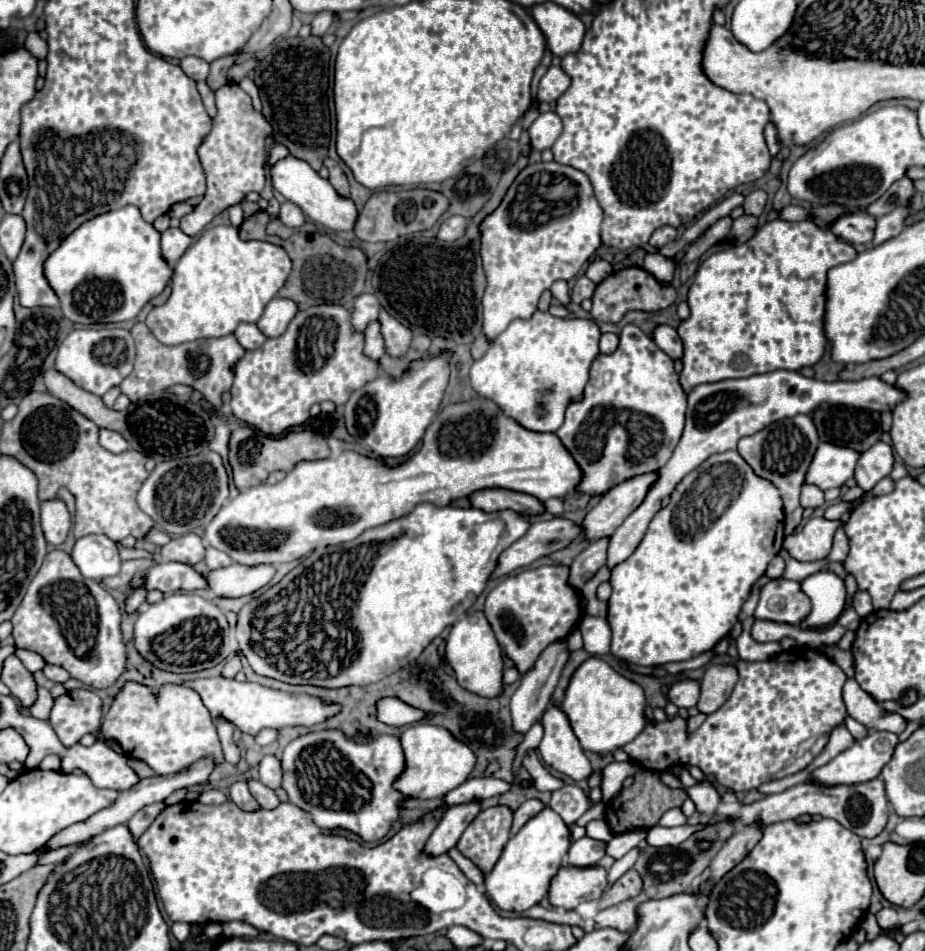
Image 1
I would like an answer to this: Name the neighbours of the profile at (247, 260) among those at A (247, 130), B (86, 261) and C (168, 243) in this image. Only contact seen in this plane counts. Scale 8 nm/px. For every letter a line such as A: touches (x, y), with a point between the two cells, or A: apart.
A: touches (202, 230)
B: touches (172, 276)
C: touches (184, 252)

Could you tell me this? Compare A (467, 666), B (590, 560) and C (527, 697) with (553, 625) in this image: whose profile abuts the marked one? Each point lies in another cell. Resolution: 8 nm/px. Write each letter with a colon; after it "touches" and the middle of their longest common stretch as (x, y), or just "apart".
A: touches (494, 632)
B: touches (568, 582)
C: touches (542, 651)

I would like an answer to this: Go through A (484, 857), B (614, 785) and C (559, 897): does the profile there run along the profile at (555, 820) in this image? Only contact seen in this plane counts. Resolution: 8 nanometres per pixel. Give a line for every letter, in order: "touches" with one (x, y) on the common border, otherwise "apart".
A: touches (500, 855)
B: apart
C: touches (551, 879)

